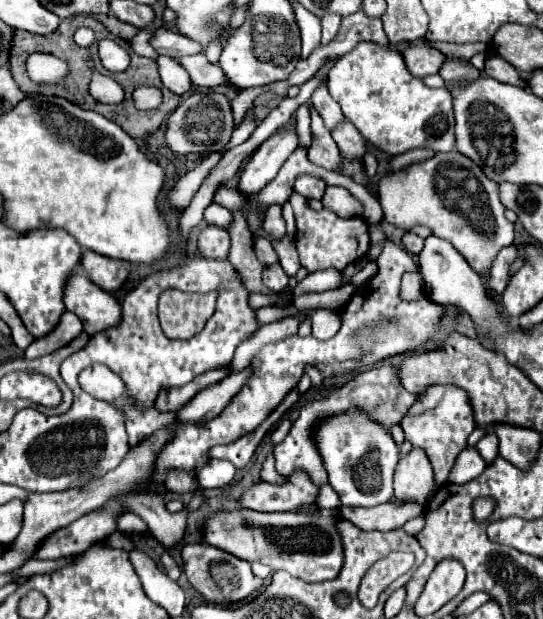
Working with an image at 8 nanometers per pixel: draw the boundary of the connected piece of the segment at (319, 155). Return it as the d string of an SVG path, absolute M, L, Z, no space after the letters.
M314 107L310 110L311 117L311 133L312 147L310 147L310 161L314 165L324 167L326 171L336 171L342 163L340 151L334 143L334 139L330 137L330 131L326 129L324 121L315 110Z

